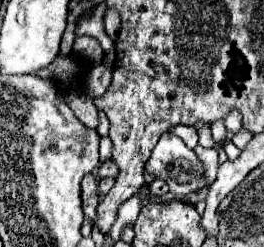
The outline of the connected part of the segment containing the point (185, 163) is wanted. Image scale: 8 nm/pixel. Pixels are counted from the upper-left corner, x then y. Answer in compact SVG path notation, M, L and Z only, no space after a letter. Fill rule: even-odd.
M162 134L144 170L164 180L174 196L196 192L204 186L204 168L198 156L176 134Z

